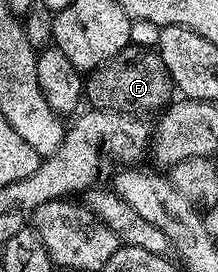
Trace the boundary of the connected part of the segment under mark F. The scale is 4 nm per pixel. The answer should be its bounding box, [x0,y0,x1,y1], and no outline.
[85,43,174,115]

